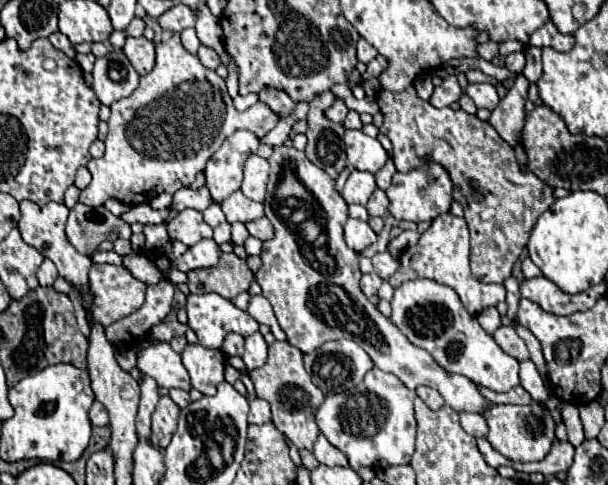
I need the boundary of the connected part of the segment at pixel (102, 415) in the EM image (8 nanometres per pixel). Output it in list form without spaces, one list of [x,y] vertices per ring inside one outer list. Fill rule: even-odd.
[[[94,401],[94,405],[90,407],[90,421],[92,425],[108,425],[108,411],[100,401]]]

